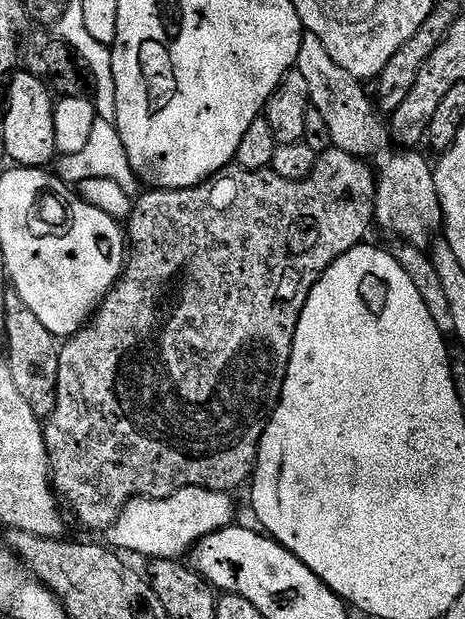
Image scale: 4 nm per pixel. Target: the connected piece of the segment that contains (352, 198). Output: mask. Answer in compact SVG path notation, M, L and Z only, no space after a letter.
M332 148L316 157L311 177L301 182L285 180L270 168L245 170L238 164L232 164L199 186L190 186L188 190L151 188L146 191L148 194L136 200L127 222L125 218L125 238L129 249L123 274L91 321L60 345L55 407L43 427L54 489L61 495L62 501L63 498L67 501L66 509L75 513L76 520L85 529L110 530L132 498L168 498L186 486L235 492L243 481L244 485L252 477L255 461L259 459L259 441L283 391L301 312L321 275L342 254L366 239L363 237L367 229L375 222L376 181L374 169L364 159Z

